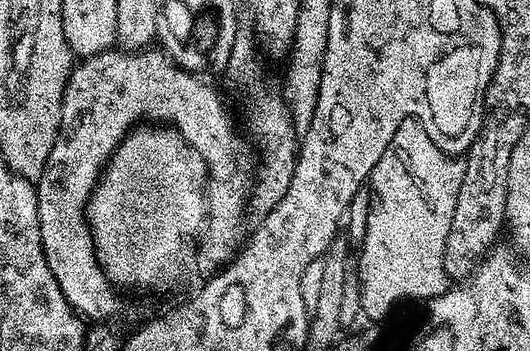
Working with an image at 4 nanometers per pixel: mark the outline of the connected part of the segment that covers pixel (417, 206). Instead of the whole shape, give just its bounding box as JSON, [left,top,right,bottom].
[359,119,463,321]

